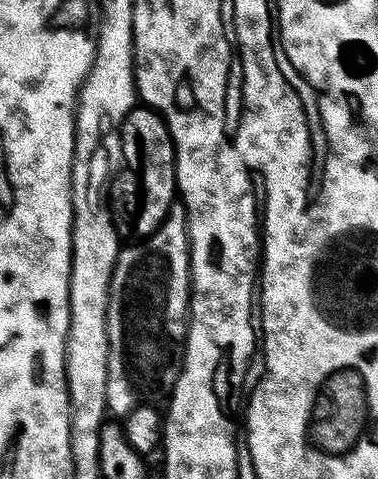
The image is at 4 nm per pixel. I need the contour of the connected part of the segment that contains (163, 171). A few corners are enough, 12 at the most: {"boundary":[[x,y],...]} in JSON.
{"boundary":[[157,111],[122,121],[136,204],[114,214],[124,240],[150,237],[173,207],[174,142]]}

